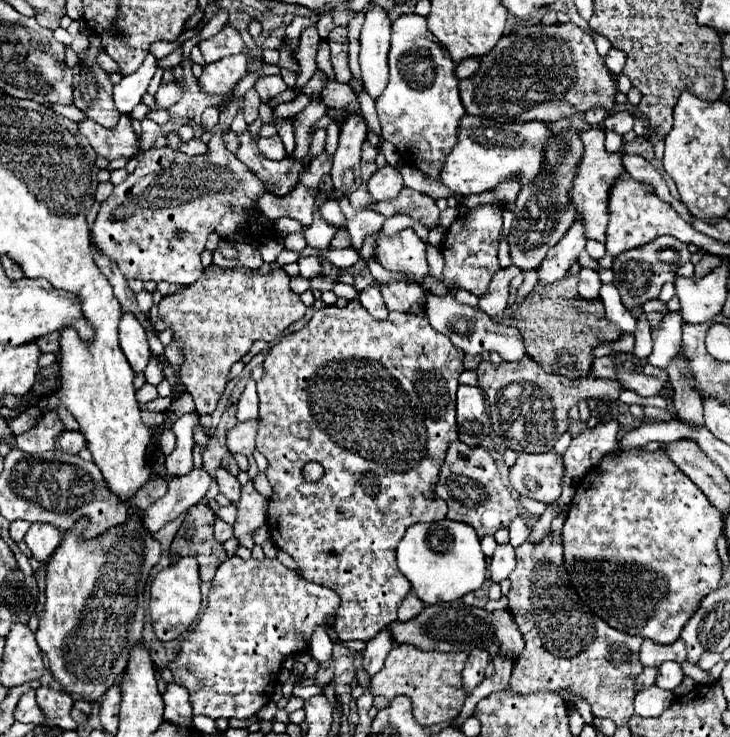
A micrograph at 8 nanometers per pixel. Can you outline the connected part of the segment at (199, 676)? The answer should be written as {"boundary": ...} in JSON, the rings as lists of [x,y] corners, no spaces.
{"boundary":[[[233,556],[225,560],[211,582],[211,592],[207,596],[209,608],[199,618],[197,626],[181,642],[177,658],[169,664],[175,684],[189,690],[189,700],[193,714],[203,714],[213,720],[217,718],[249,718],[257,714],[271,698],[277,686],[279,670],[285,658],[305,650],[309,646],[311,634],[317,624],[325,624],[329,614],[339,608],[339,596],[333,590],[315,586],[299,578],[293,570],[285,568],[275,560],[241,560]]]}

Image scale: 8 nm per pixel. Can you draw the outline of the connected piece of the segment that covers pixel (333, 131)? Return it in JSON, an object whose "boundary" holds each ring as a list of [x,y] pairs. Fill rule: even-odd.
{"boundary":[[[331,122],[327,126],[327,148],[325,148],[329,154],[335,154],[335,150],[337,150],[337,138],[339,138],[339,124]]]}

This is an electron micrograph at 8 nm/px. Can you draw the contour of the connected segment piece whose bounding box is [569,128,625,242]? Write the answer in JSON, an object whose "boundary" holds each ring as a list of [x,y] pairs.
{"boundary":[[[589,128],[585,132],[581,132],[581,140],[585,144],[585,154],[579,162],[579,174],[573,182],[573,188],[569,190],[571,200],[575,202],[577,208],[577,216],[583,218],[583,222],[587,224],[587,238],[591,240],[599,240],[605,242],[607,228],[607,194],[611,190],[611,184],[615,182],[615,178],[625,170],[621,164],[621,154],[609,154],[603,148],[605,142],[605,134],[599,128]]]}

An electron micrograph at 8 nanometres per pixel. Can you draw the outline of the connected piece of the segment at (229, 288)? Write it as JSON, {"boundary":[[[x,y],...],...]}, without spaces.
{"boundary":[[[211,264],[195,284],[165,296],[159,304],[159,316],[173,330],[173,342],[183,350],[179,374],[187,392],[193,396],[197,414],[215,412],[231,364],[241,360],[255,340],[275,342],[305,312],[305,304],[289,288],[289,274],[281,268],[273,268],[269,274],[257,274],[257,270],[247,266],[221,268]]]}

